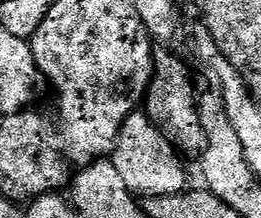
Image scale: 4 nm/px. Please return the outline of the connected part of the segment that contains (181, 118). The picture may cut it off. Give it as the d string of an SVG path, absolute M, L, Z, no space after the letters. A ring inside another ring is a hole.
M157 48L153 54L154 76L152 84L148 92L145 94L144 112L153 122L164 130L183 156L187 157L187 155L192 155L196 157L196 159L201 158L206 151L209 139L206 136L206 129L202 127L198 95L196 90L194 91L194 85L192 83L188 67L178 56L169 53L169 51L166 50L168 48L160 48Z

